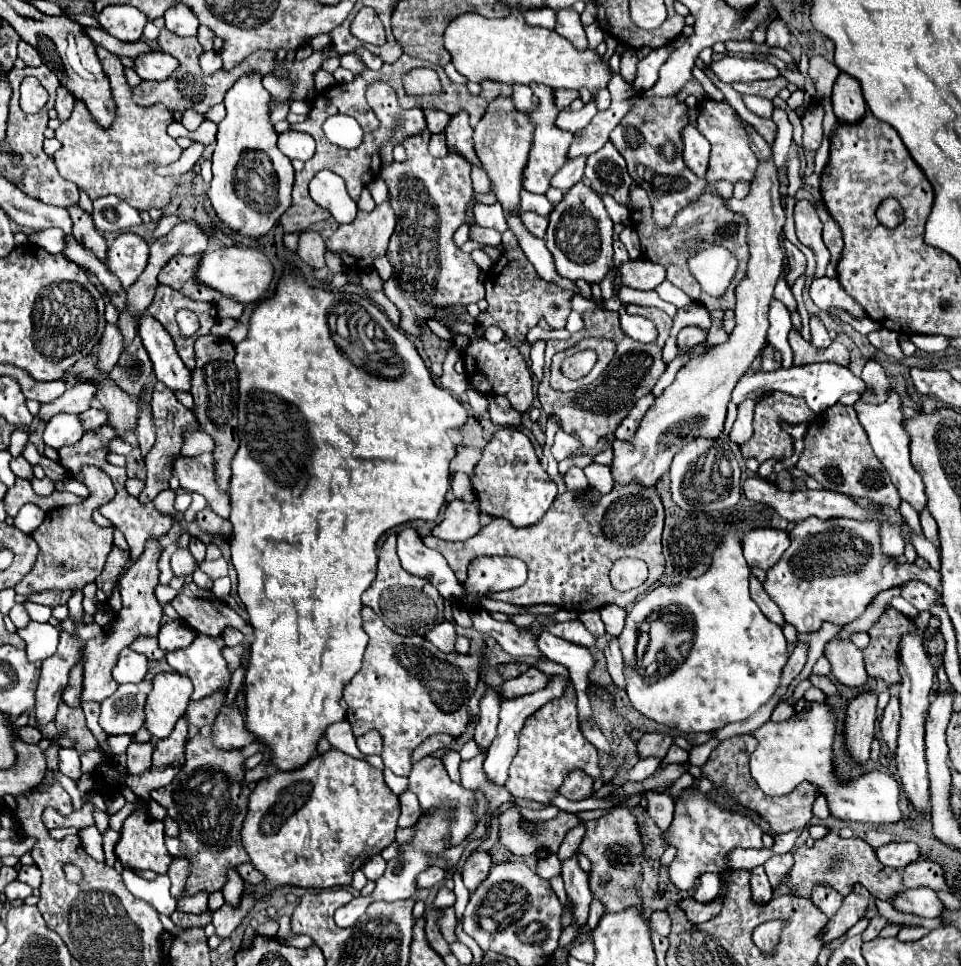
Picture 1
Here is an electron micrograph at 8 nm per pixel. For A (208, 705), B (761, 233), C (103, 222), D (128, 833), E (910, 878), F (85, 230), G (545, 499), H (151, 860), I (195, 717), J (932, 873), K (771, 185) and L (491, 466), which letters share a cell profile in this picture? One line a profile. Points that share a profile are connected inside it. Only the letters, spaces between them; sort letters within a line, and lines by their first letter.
A I
B K
C
D H
E J
F
G L

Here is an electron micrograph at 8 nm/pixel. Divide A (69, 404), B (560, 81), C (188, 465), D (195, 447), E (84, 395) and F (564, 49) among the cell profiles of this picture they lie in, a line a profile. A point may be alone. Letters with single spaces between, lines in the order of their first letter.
A E
B F
C
D

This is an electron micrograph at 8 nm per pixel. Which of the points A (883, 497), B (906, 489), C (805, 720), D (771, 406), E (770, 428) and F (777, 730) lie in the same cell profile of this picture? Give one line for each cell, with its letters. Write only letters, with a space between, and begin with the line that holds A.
A
B
C F
D E

